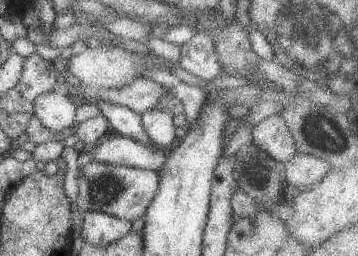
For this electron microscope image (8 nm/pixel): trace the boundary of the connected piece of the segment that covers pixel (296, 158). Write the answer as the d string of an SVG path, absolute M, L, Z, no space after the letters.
M296 152L288 162L282 163L282 176L302 190L318 184L332 168L324 159Z

